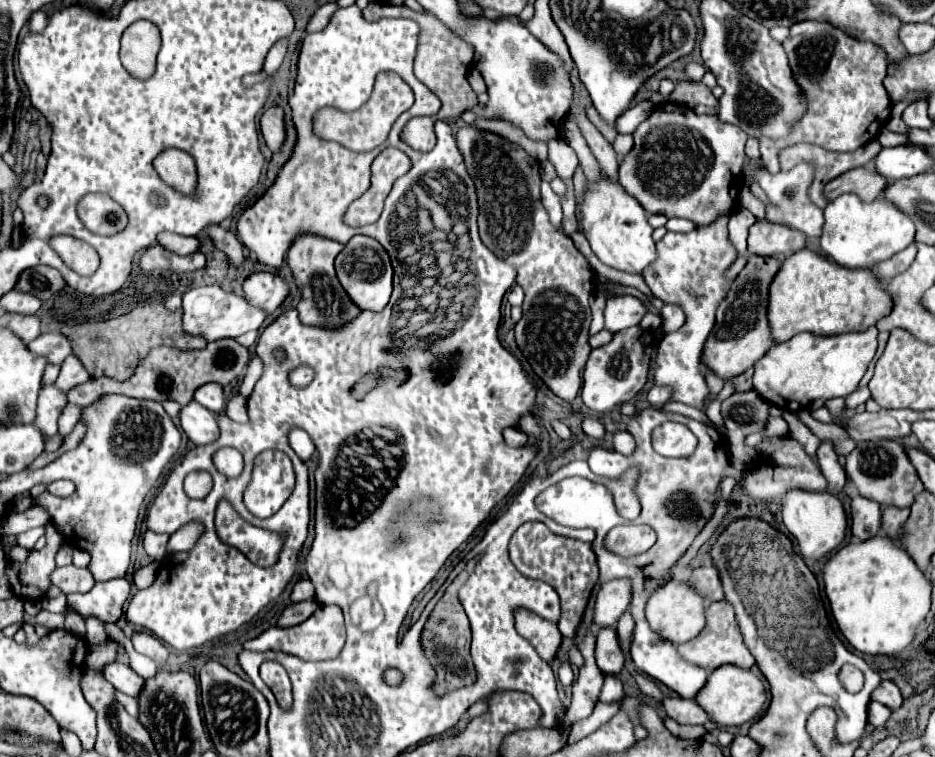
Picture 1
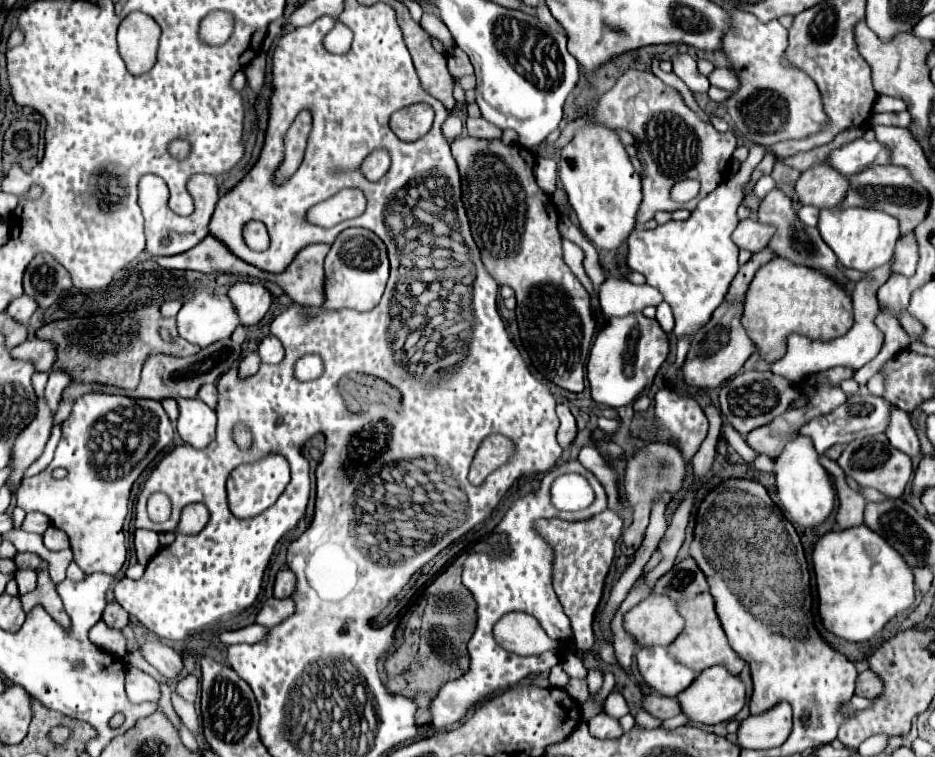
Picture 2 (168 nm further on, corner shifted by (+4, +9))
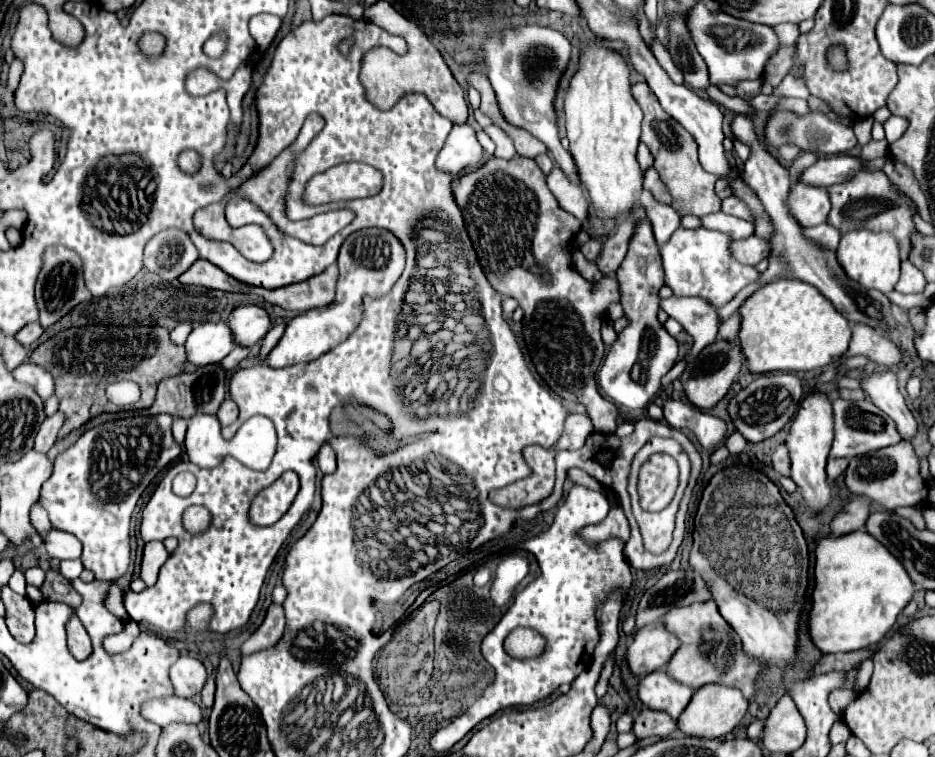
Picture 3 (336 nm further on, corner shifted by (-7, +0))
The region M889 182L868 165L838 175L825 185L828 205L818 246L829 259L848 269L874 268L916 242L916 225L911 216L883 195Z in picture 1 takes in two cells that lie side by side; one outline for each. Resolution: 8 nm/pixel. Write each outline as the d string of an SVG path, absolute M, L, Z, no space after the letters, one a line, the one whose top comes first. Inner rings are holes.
M871 165L856 167L830 180L825 185L824 195L828 201L831 201L838 195L854 192L860 196L860 199L870 202L884 194L889 182L888 178L874 170Z
M854 192L838 195L828 201L824 216L825 224L818 246L829 259L848 269L874 268L916 242L916 225L911 216L884 195L870 202L860 199Z

